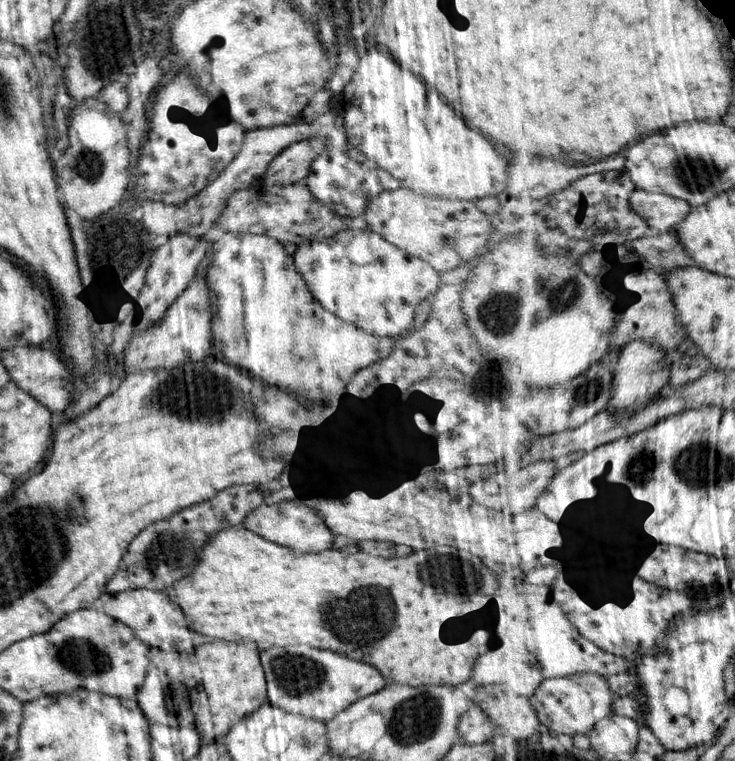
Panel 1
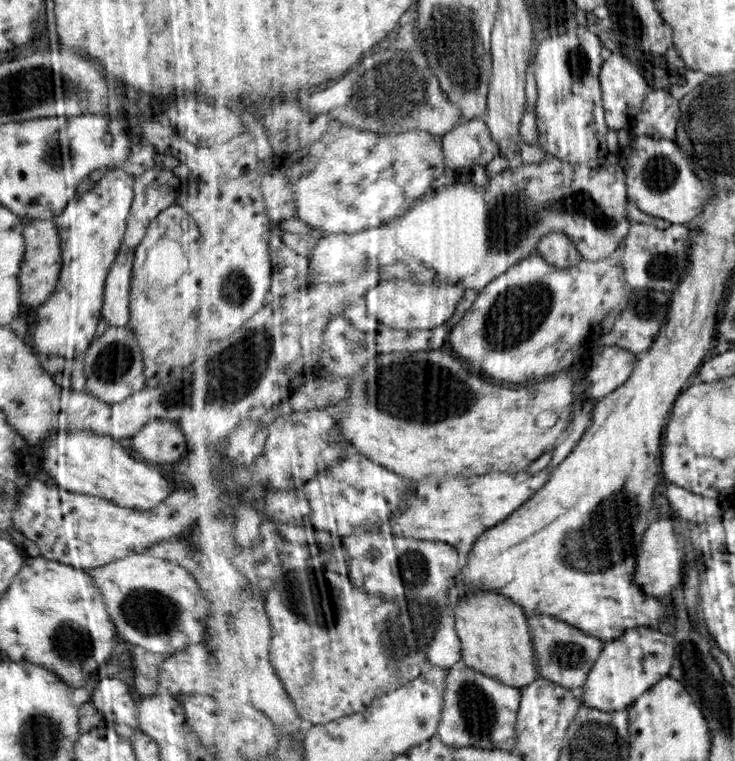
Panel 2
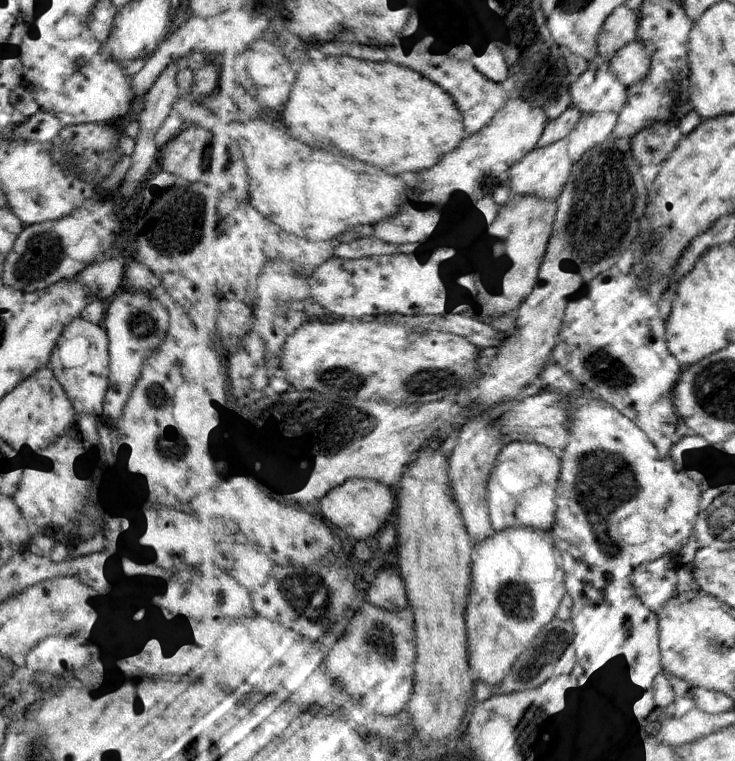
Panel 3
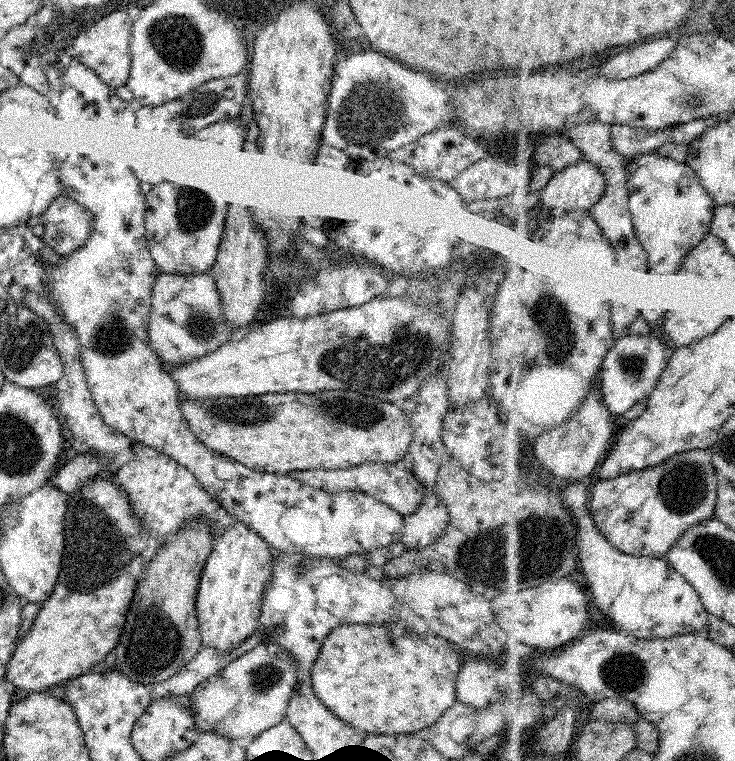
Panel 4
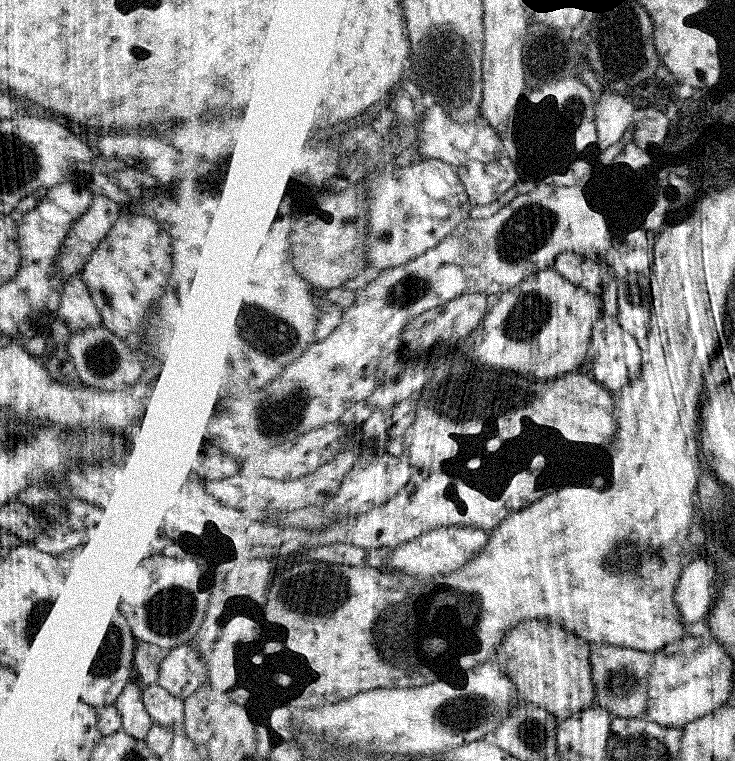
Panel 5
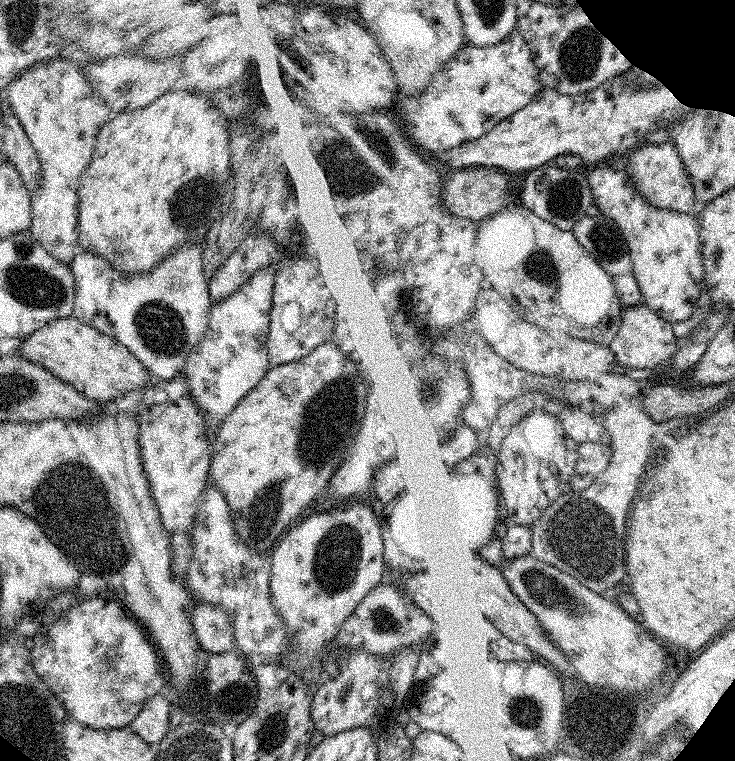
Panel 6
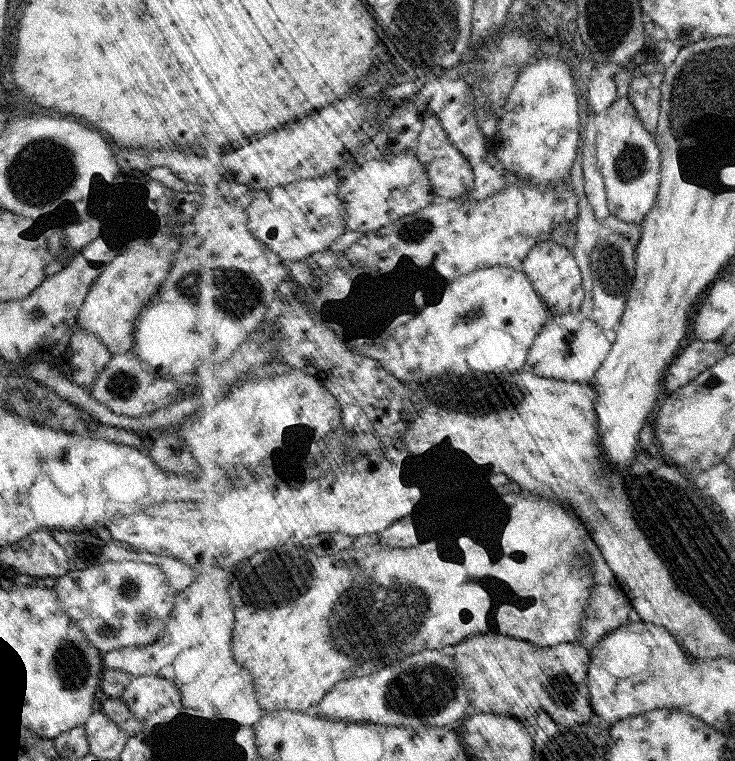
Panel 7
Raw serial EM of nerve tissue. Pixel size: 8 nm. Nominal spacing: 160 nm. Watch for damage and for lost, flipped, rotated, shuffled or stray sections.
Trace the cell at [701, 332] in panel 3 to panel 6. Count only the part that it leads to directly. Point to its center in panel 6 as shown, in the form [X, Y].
[32, 565]

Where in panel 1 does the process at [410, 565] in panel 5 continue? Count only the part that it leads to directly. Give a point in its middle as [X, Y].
[295, 525]

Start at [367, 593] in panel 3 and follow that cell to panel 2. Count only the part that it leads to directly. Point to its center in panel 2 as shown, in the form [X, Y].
[473, 144]

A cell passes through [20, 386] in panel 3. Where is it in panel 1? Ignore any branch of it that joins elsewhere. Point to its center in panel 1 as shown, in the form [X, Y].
[726, 237]

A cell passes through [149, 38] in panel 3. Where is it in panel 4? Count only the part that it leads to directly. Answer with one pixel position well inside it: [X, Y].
[602, 746]

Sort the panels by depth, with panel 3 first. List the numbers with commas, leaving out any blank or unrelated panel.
3, 4, 6, 2, 5, 7, 1

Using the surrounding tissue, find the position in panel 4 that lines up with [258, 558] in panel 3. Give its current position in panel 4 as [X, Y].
[470, 193]

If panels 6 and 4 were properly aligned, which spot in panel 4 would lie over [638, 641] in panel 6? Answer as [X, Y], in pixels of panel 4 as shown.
[325, 5]

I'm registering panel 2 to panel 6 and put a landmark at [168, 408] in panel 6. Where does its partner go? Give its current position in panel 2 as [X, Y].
[478, 527]

